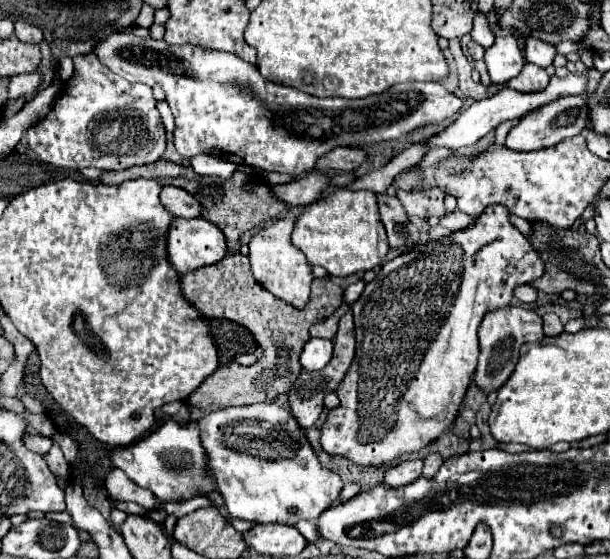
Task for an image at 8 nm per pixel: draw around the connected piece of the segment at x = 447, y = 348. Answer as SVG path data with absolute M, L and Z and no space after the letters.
M501 204L485 208L485 212L461 232L387 260L351 308L359 348L345 380L335 390L339 406L329 410L325 424L321 426L321 450L357 466L383 466L403 454L427 448L443 432L449 432L477 366L477 328L485 312L507 306L513 298L515 286L529 284L541 276L543 262L539 254L509 222L509 212Z

